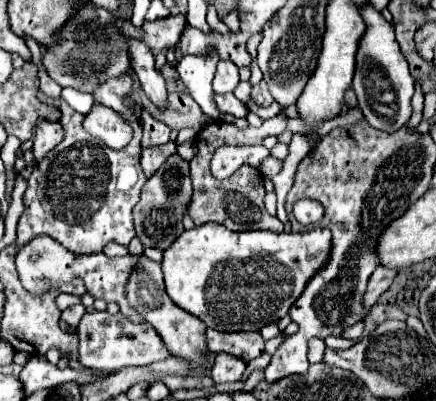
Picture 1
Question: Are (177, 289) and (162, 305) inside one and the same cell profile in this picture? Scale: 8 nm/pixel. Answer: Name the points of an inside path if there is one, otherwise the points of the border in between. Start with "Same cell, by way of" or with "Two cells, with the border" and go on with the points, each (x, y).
Two cells, with the border (161, 264), (165, 289), (172, 302), (180, 306), (181, 309), (186, 310), (186, 312), (193, 314), (193, 317), (198, 317), (207, 328)

